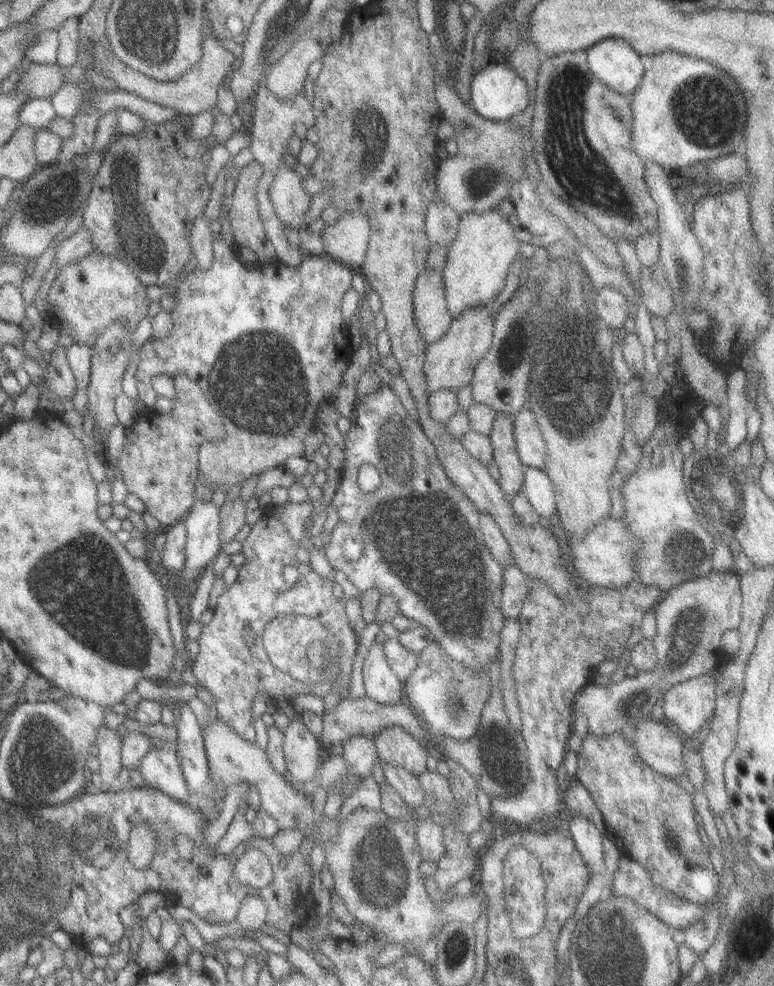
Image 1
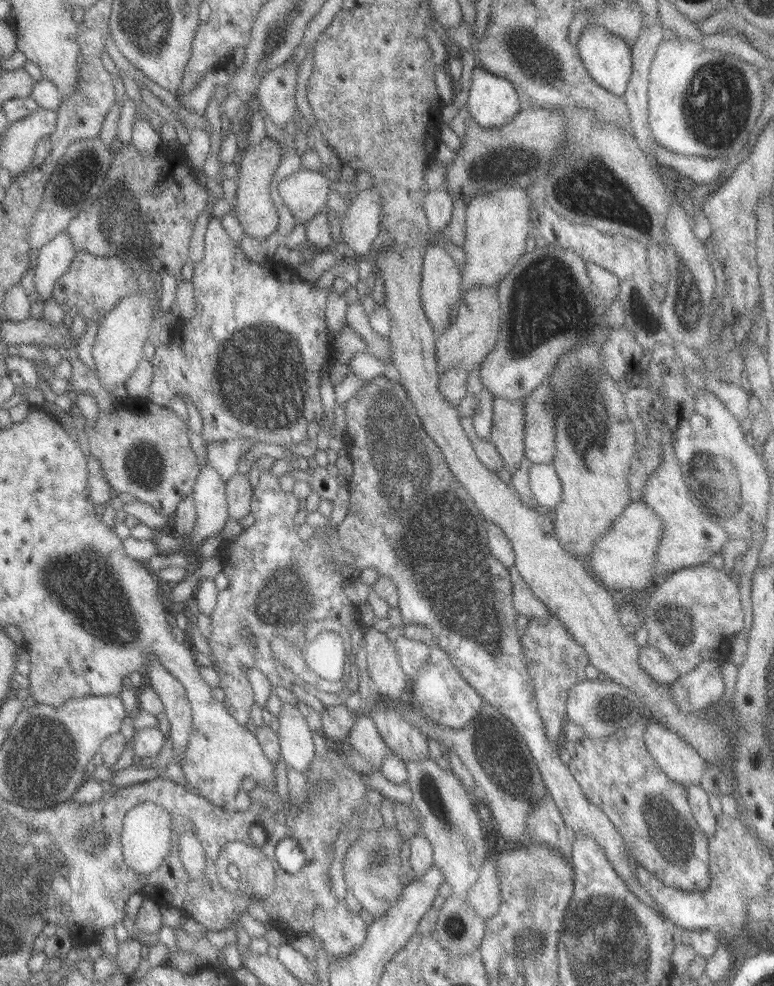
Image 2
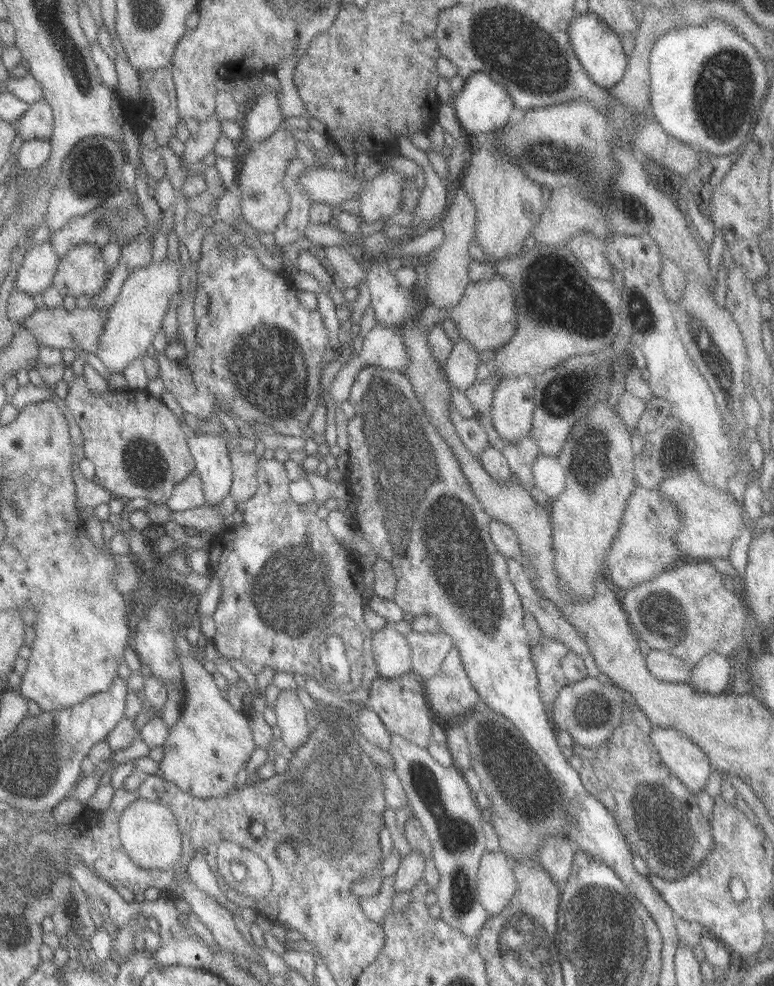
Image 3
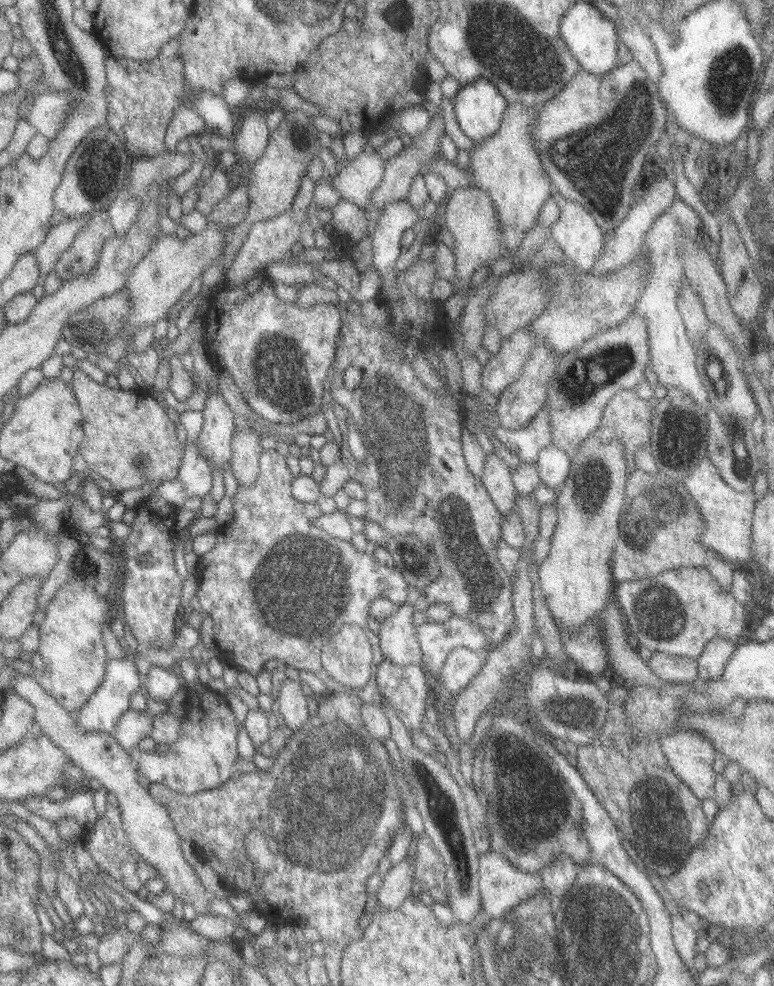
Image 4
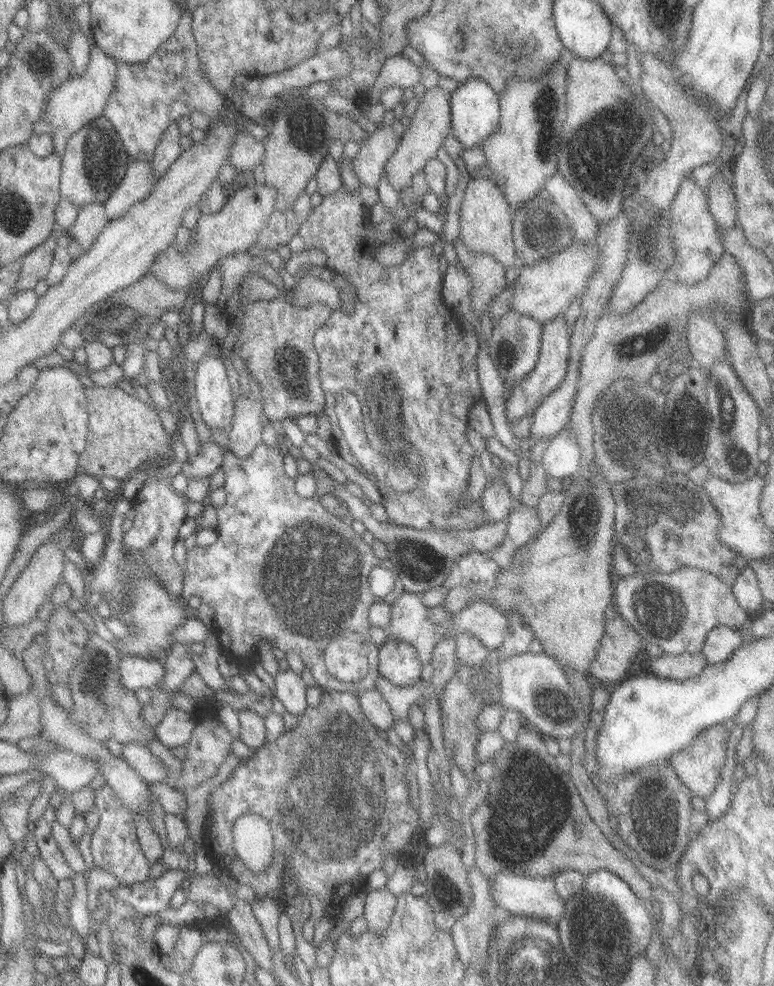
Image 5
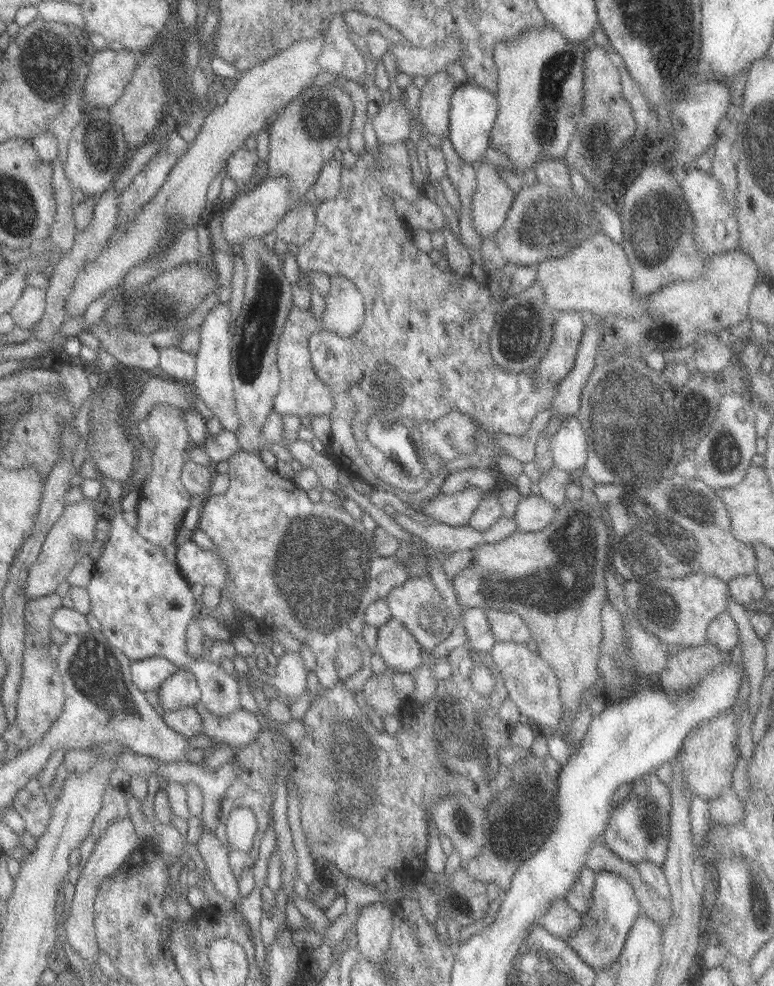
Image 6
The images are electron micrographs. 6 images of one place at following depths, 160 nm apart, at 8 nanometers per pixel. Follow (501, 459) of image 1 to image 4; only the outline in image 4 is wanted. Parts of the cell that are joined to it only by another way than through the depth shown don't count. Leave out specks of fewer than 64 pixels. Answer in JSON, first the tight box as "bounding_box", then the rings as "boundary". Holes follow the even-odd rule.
{"bounding_box":[494,340,556,430],"boundary":[[[538,340],[530,346],[528,359],[523,363],[519,374],[507,388],[504,388],[498,394],[494,408],[497,413],[499,427],[515,430],[529,424],[535,413],[542,408],[546,386],[553,374],[556,358],[556,354],[542,340]]]}

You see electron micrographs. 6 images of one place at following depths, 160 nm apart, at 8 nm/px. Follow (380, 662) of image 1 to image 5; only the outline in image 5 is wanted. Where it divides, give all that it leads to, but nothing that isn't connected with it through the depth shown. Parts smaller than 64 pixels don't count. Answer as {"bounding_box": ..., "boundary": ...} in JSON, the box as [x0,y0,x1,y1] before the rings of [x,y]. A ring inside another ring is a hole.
{"bounding_box":[385,592,436,667],"boundary":[[[402,592],[399,597],[392,598],[391,596],[388,602],[390,606],[390,621],[385,628],[388,638],[412,646],[421,667],[430,664],[432,650],[435,646],[434,628],[436,623],[428,619],[428,608],[423,598],[421,598],[420,594]]]}

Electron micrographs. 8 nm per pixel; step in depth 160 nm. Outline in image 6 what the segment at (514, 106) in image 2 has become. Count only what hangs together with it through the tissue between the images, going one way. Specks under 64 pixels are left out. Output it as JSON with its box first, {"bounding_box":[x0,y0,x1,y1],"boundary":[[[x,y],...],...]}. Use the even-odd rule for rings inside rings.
{"bounding_box":[448,83,497,165],"boundary":[[[463,83],[456,86],[451,93],[448,111],[448,141],[457,156],[467,164],[475,165],[479,162],[483,152],[489,146],[489,135],[497,113],[494,94],[484,88]]]}

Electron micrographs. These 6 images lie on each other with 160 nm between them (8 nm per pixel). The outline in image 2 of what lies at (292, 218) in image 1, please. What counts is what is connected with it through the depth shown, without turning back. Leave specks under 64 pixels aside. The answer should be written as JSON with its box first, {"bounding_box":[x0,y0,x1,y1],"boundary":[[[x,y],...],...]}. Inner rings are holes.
{"bounding_box":[277,167,331,224],"boundary":[[[303,167],[286,176],[277,185],[277,192],[287,210],[292,213],[296,224],[305,224],[323,207],[331,187],[322,169],[311,170]]]}

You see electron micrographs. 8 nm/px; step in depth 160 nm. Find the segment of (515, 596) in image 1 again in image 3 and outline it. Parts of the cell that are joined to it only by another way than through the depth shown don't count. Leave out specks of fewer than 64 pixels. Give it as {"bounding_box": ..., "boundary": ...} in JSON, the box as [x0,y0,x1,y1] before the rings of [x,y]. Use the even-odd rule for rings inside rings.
{"bounding_box":[506,558,600,678],"boundary":[[[511,558],[506,559],[506,571],[507,571],[507,578],[509,578],[509,582],[513,586],[515,593],[518,595],[520,604],[524,609],[525,613],[529,613],[537,623],[539,627],[540,634],[559,642],[562,642],[571,652],[582,656],[584,667],[586,668],[586,676],[598,678],[600,674],[597,670],[597,667],[594,665],[592,661],[591,655],[587,652],[587,647],[585,646],[585,641],[574,631],[574,628],[569,624],[562,616],[561,613],[558,611],[558,608],[547,601],[546,599],[539,598],[537,594],[535,594],[535,590],[531,586],[529,578],[527,578],[527,574],[525,574],[525,568],[521,564],[520,560],[515,560]]]}

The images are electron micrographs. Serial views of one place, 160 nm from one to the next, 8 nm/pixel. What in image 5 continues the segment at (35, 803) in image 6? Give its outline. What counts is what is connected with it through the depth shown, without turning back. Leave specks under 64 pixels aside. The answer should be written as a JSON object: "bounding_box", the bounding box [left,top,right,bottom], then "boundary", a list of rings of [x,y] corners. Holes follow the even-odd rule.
{"bounding_box":[33,818,74,881],"boundary":[[[40,818],[37,821],[33,832],[33,840],[38,848],[38,856],[41,862],[47,866],[49,872],[53,875],[56,881],[71,880],[74,872],[63,859],[61,851],[55,845],[56,841],[50,834],[50,825],[45,820]]]}

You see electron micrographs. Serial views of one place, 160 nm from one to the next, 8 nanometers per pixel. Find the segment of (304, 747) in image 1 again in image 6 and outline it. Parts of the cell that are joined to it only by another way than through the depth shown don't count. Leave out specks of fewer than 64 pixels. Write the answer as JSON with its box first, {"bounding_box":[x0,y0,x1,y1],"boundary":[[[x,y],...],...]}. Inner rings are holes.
{"bounding_box":[264,653,306,704],"boundary":[[[283,653],[273,669],[273,676],[270,679],[265,679],[264,683],[271,685],[276,690],[278,699],[282,697],[287,704],[291,704],[298,697],[306,696],[306,670],[298,653]]]}

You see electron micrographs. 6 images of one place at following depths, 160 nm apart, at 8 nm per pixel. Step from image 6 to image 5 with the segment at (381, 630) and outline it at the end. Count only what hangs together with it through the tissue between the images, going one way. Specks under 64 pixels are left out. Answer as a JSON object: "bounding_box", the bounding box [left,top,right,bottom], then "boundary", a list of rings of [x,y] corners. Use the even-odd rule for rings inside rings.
{"bounding_box":[378,640,420,686],"boundary":[[[386,640],[378,647],[378,676],[393,686],[409,686],[420,680],[420,662],[412,646]]]}

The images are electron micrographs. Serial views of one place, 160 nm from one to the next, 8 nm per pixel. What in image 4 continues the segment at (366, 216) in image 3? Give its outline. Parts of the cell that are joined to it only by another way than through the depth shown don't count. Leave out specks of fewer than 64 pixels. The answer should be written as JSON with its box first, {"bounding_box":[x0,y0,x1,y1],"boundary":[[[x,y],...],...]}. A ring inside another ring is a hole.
{"bounding_box":[368,108,443,211],"boundary":[[[435,108],[435,113],[438,114],[438,117],[429,117],[429,125],[427,128],[415,138],[411,138],[412,147],[404,148],[402,151],[399,151],[392,157],[389,157],[384,161],[382,179],[379,181],[379,184],[371,191],[370,199],[368,202],[373,204],[378,211],[381,211],[384,206],[391,204],[392,202],[399,202],[404,200],[408,195],[408,190],[410,189],[410,184],[412,180],[418,175],[418,170],[420,166],[431,158],[435,158],[434,154],[439,151],[438,142],[440,141],[441,134],[443,131],[443,116],[442,113],[438,112],[438,108]]]}

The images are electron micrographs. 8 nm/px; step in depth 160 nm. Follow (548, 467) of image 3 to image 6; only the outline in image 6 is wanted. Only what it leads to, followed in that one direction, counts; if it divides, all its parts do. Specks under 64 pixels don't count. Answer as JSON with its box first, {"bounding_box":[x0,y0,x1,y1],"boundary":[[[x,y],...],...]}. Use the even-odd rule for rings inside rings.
{"bounding_box":[549,417,586,474],"boundary":[[[575,417],[560,419],[559,428],[549,439],[552,466],[570,474],[583,470],[586,460],[586,433]]]}

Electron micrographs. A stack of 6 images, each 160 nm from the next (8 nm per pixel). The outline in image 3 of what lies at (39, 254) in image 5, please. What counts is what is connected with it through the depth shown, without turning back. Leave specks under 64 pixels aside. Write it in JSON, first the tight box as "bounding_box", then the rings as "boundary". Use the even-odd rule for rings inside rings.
{"bounding_box":[47,182,148,258],"boundary":[[[121,182],[119,189],[105,198],[105,203],[99,211],[69,219],[59,230],[50,233],[47,240],[51,243],[51,250],[60,258],[77,245],[91,245],[102,250],[105,244],[116,242],[121,247],[129,242],[130,238],[138,238],[142,232],[148,232],[148,228],[136,195],[127,191]]]}

